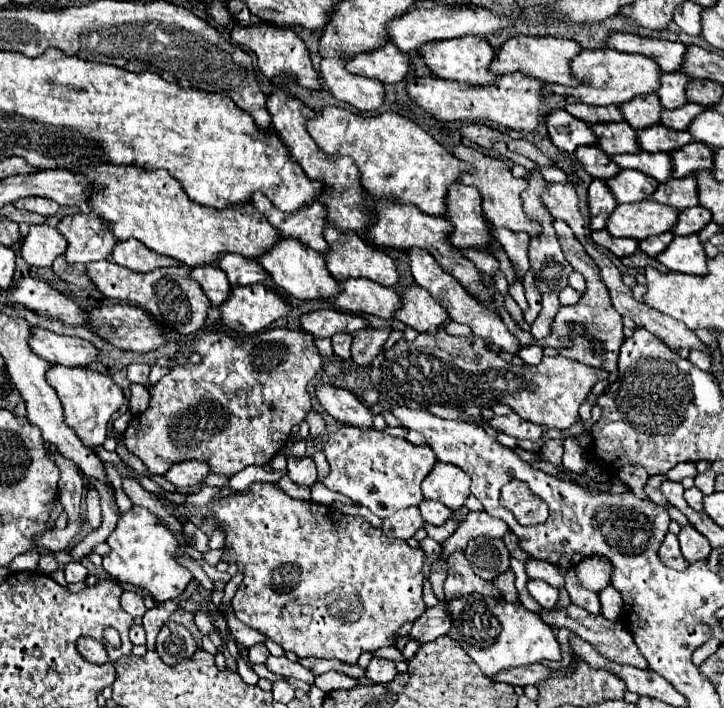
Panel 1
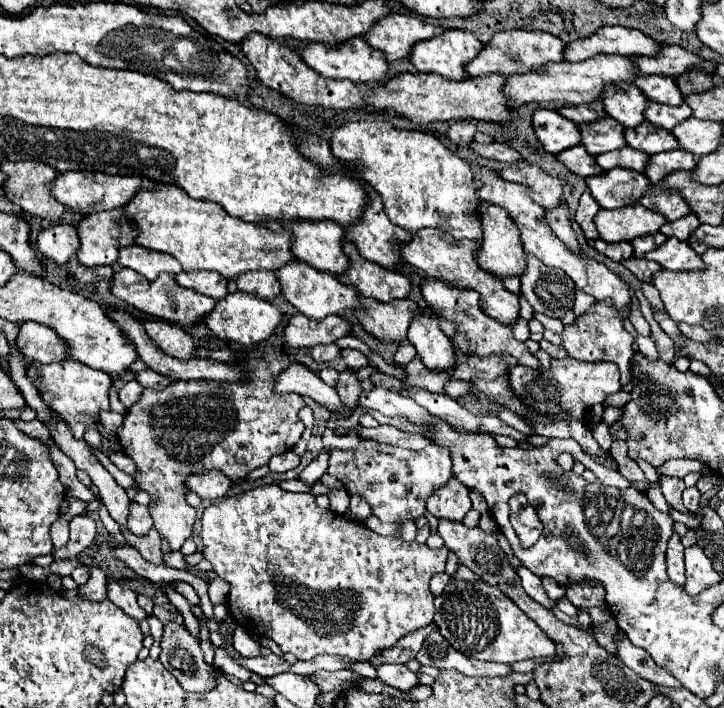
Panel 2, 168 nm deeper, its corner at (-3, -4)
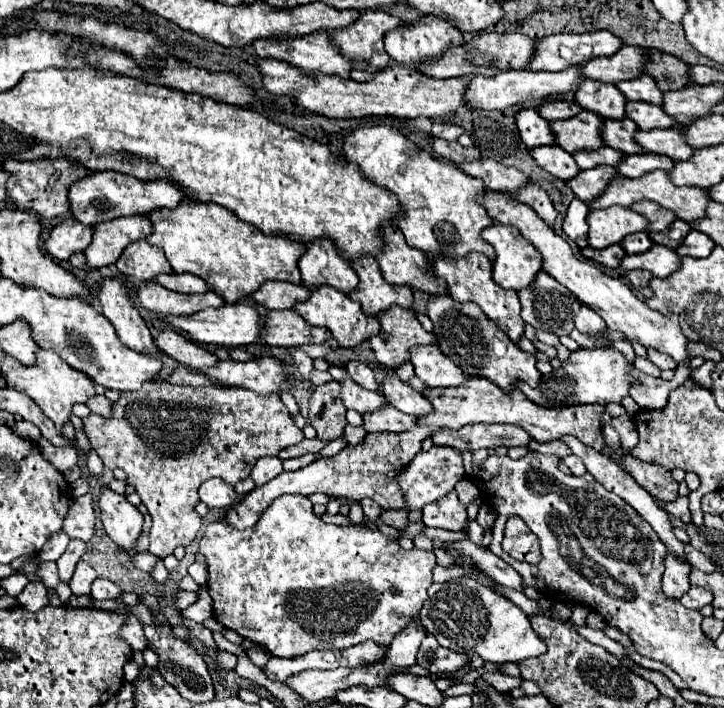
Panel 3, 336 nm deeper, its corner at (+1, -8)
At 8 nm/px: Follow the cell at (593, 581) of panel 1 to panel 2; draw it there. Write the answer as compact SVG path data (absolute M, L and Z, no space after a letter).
M576 583L566 589L566 597L572 601L576 609L590 609L590 607L604 607L604 589L600 583Z

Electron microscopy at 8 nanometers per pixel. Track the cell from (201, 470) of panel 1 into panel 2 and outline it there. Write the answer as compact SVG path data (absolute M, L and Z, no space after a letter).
M206 471L200 475L190 475L188 479L190 491L198 493L202 499L222 499L232 489L232 481L220 471Z

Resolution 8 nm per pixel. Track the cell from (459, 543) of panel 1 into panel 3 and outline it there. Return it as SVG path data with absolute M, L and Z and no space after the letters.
M282 495L278 499L274 499L260 515L260 521L254 527L248 529L236 529L232 527L226 519L216 517L212 523L208 523L204 537L200 539L200 547L198 553L204 555L206 559L206 567L208 567L208 593L214 601L214 617L218 623L222 623L226 629L236 631L240 637L250 639L252 643L264 647L268 653L272 653L274 657L286 657L286 659L294 659L300 657L304 653L310 653L314 649L348 649L354 647L358 643L364 641L374 641L382 647L390 647L390 643L394 641L394 637L404 631L410 623L416 623L418 627L424 629L424 625L420 623L420 609L426 601L426 591L432 585L432 569L436 565L436 557L430 551L420 551L420 549L412 549L406 551L402 549L396 541L384 537L380 531L376 529L360 529L360 527L338 527L338 525L330 525L324 523L320 517L316 517L312 513L312 503L308 501L308 497L304 495Z

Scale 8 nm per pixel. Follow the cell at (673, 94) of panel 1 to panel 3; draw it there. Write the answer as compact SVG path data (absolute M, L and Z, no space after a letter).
M640 75L632 81L624 81L624 83L620 83L618 89L622 89L622 93L632 101L646 101L652 105L664 103L662 91L658 89L656 81L652 81L652 77L648 77L648 75Z

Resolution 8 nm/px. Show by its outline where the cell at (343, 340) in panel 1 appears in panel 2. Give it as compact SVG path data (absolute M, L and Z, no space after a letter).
M344 349L340 351L344 363L350 367L350 369L362 369L368 365L368 359L360 353L360 351L354 351L354 349Z

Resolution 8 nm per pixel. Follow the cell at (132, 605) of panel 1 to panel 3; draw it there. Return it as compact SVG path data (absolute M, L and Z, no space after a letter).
M96 579L96 581L92 583L92 597L94 597L96 601L118 599L120 595L122 595L122 589L120 589L116 583L108 581L108 579Z

